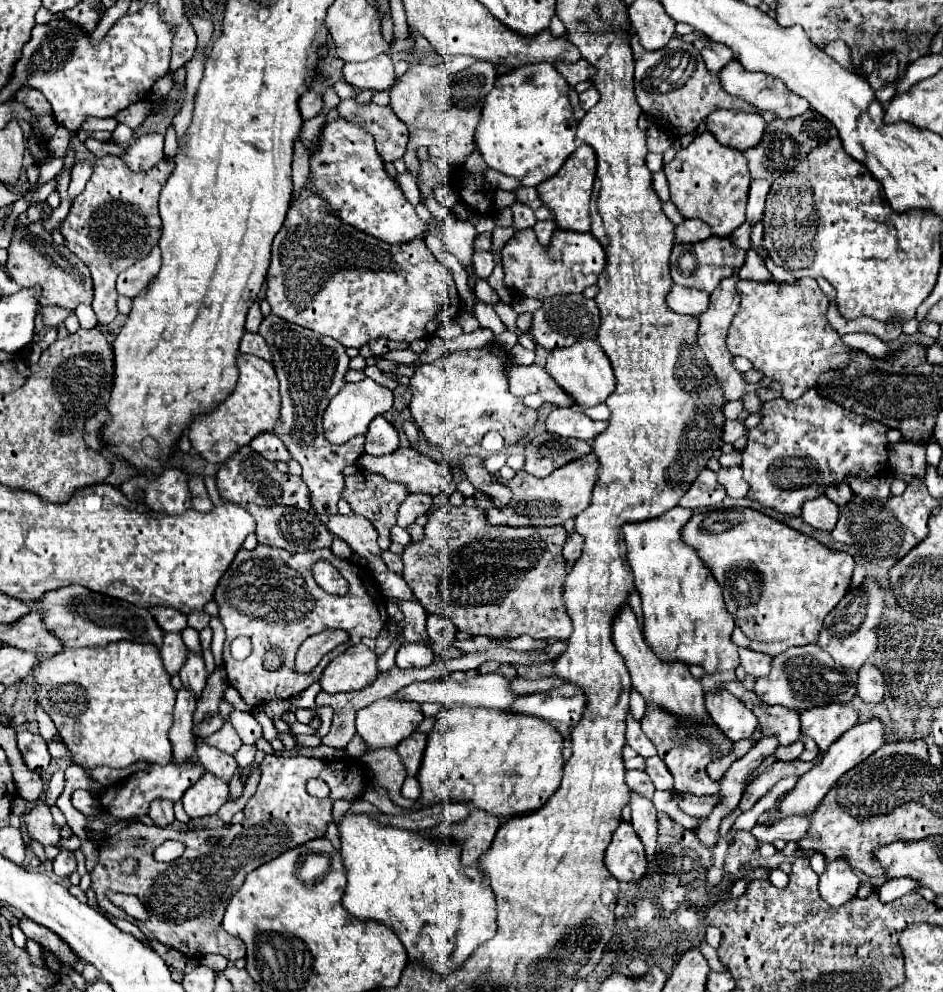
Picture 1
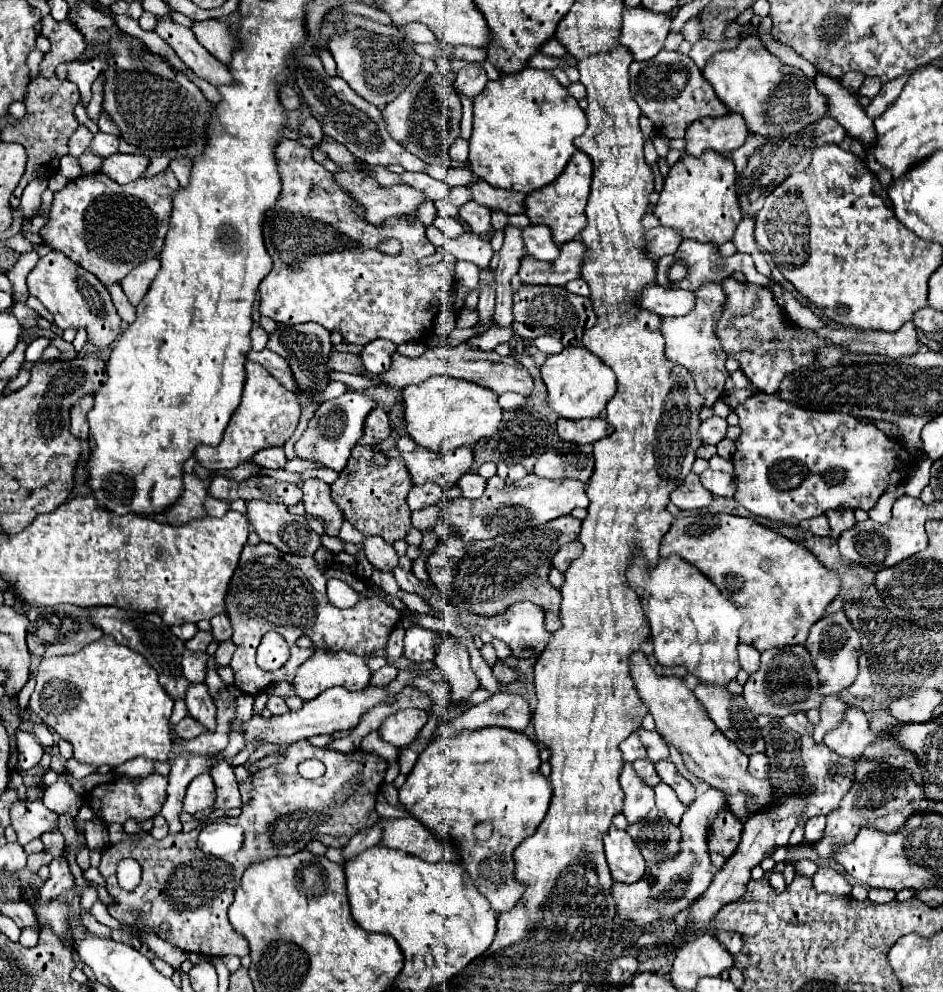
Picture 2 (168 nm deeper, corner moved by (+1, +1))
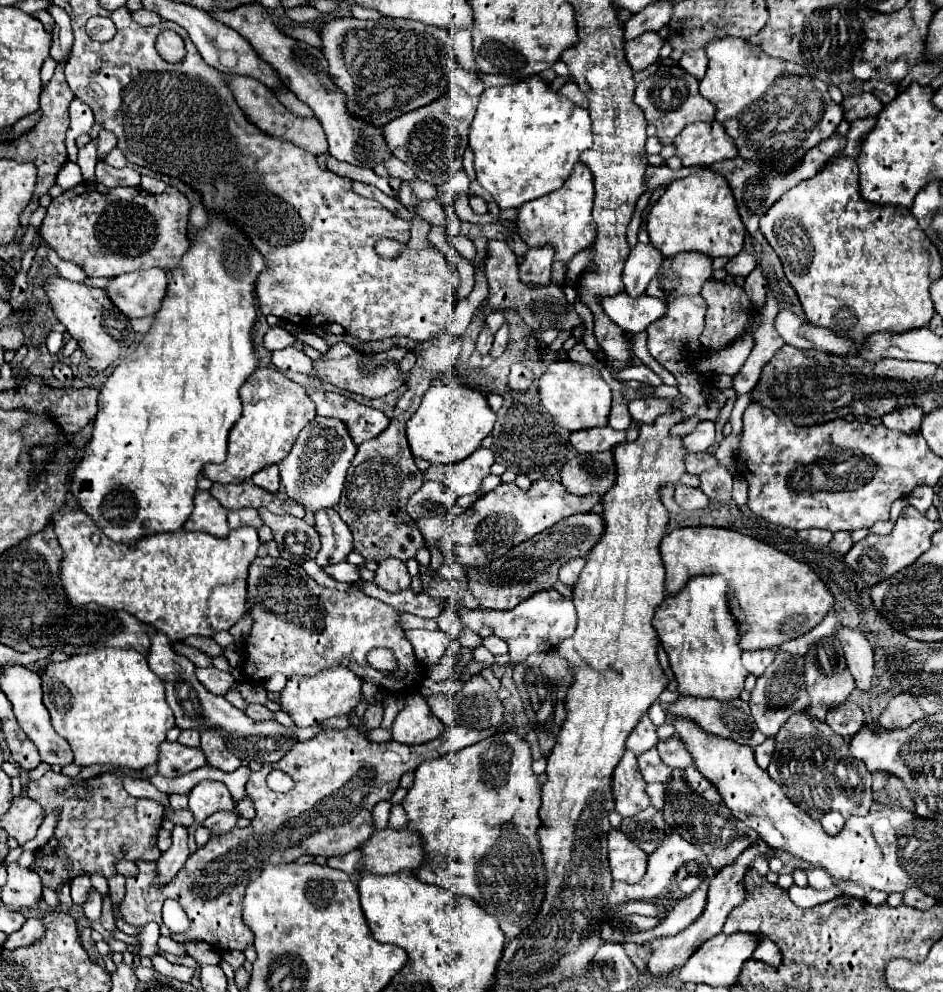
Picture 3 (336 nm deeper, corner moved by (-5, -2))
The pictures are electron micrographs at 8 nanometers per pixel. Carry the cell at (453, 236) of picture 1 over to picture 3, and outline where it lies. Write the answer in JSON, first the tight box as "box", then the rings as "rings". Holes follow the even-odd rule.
{"box":[444,206,461,237],"rings":[[[446,206],[444,210],[446,210],[447,217],[445,226],[446,234],[451,237],[459,235],[461,229],[461,220],[458,218],[458,214],[454,212],[454,208],[452,208],[452,206]]]}

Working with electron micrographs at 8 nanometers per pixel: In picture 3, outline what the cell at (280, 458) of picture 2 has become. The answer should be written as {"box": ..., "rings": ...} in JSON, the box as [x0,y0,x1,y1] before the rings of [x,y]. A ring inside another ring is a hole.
{"box":[252,464,280,494],"rings":[[[272,464],[272,466],[266,466],[264,470],[256,472],[252,476],[252,482],[260,488],[264,488],[266,492],[270,494],[276,494],[280,490],[280,474],[278,474],[278,466]]]}

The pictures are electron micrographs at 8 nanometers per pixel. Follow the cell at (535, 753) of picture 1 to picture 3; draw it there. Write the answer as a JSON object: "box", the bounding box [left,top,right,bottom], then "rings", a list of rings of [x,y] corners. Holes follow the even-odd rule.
{"box":[402,730,548,938],"rings":[[[504,730],[460,752],[432,762],[422,762],[416,770],[414,786],[402,802],[408,818],[406,828],[420,834],[426,854],[424,864],[414,870],[414,876],[454,894],[472,896],[488,914],[498,918],[500,930],[506,938],[518,936],[534,922],[544,902],[548,882],[538,842],[538,828],[542,826],[538,816],[540,782],[530,766],[532,754],[526,740],[522,740],[516,732]]]}

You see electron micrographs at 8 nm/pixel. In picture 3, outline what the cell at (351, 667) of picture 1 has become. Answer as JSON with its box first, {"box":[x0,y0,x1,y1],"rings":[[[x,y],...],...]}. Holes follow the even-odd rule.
{"box":[280,666,362,728],"rings":[[[344,666],[324,670],[314,676],[290,678],[280,692],[280,708],[290,714],[290,718],[294,720],[296,726],[300,726],[300,728],[314,726],[328,718],[350,714],[356,708],[356,704],[360,702],[360,686],[362,686],[362,680]]]}

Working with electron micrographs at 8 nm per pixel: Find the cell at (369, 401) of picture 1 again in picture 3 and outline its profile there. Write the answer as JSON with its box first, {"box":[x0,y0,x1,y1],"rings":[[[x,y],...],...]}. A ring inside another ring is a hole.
{"box":[278,416,356,514],"rings":[[[316,416],[308,426],[298,434],[290,454],[278,464],[280,482],[286,490],[286,496],[302,504],[306,510],[316,514],[318,510],[334,508],[340,500],[342,486],[346,480],[348,466],[356,454],[356,444],[352,442],[344,422],[336,418]]]}

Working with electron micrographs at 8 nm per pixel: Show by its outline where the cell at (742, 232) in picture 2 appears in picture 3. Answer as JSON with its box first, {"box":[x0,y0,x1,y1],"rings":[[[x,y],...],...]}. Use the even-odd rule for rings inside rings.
{"box":[724,250,756,276],"rings":[[[742,250],[736,258],[730,258],[728,264],[724,266],[724,270],[730,274],[730,276],[748,276],[752,270],[756,268],[756,260],[752,254],[748,254],[746,250]]]}

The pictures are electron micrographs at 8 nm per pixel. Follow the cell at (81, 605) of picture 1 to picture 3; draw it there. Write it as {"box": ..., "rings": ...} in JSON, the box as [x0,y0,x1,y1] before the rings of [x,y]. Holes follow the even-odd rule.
{"box":[148,628,296,764],"rings":[[[150,628],[150,638],[152,638],[152,650],[148,656],[148,664],[150,664],[152,672],[156,672],[162,678],[162,682],[166,684],[166,700],[176,716],[176,726],[180,730],[190,728],[190,730],[204,732],[208,728],[218,728],[224,734],[224,742],[226,742],[228,750],[236,758],[246,760],[246,762],[258,762],[258,764],[278,762],[288,750],[294,748],[296,734],[292,728],[286,728],[280,722],[256,722],[256,720],[248,718],[242,710],[234,708],[226,698],[216,696],[216,694],[204,690],[204,686],[200,686],[200,682],[194,674],[196,666],[188,658],[184,658],[172,650],[168,636]],[[264,738],[274,738],[276,750],[272,750],[272,752],[264,750]]]}

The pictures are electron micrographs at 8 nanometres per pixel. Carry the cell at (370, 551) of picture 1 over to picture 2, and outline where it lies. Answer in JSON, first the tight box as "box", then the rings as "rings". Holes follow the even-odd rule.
{"box":[362,535,398,571],"rings":[[[372,535],[372,537],[364,537],[362,543],[364,555],[366,559],[372,563],[374,569],[378,571],[392,571],[398,565],[398,555],[394,551],[392,545],[388,545],[382,537]]]}

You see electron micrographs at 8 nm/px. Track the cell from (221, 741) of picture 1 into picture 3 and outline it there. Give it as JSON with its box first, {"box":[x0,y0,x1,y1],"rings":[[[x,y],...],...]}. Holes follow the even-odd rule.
{"box":[158,742,206,778],"rings":[[[162,742],[160,744],[160,760],[158,760],[158,774],[174,778],[188,774],[196,768],[206,766],[206,758],[202,750],[182,746],[180,742]]]}

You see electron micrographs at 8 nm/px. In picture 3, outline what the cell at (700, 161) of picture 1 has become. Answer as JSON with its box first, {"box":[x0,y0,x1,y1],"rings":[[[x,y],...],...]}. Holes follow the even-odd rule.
{"box":[646,170,746,258],"rings":[[[698,170],[696,174],[670,184],[664,196],[650,210],[646,230],[650,244],[658,248],[664,258],[674,258],[680,252],[700,252],[710,258],[732,258],[742,252],[746,236],[746,228],[726,180],[712,170]]]}

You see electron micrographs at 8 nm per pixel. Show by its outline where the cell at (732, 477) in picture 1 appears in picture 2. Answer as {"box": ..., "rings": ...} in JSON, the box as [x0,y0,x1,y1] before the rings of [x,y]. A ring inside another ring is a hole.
{"box":[700,469,736,497],"rings":[[[706,469],[700,475],[700,481],[712,495],[718,495],[718,497],[734,497],[736,495],[736,477],[732,473]]]}

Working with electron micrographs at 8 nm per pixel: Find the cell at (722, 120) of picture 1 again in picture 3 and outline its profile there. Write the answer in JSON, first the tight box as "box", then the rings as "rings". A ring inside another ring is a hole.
{"box":[674,122,736,166],"rings":[[[720,122],[688,124],[674,140],[676,156],[684,166],[714,164],[736,158],[736,146]]]}

